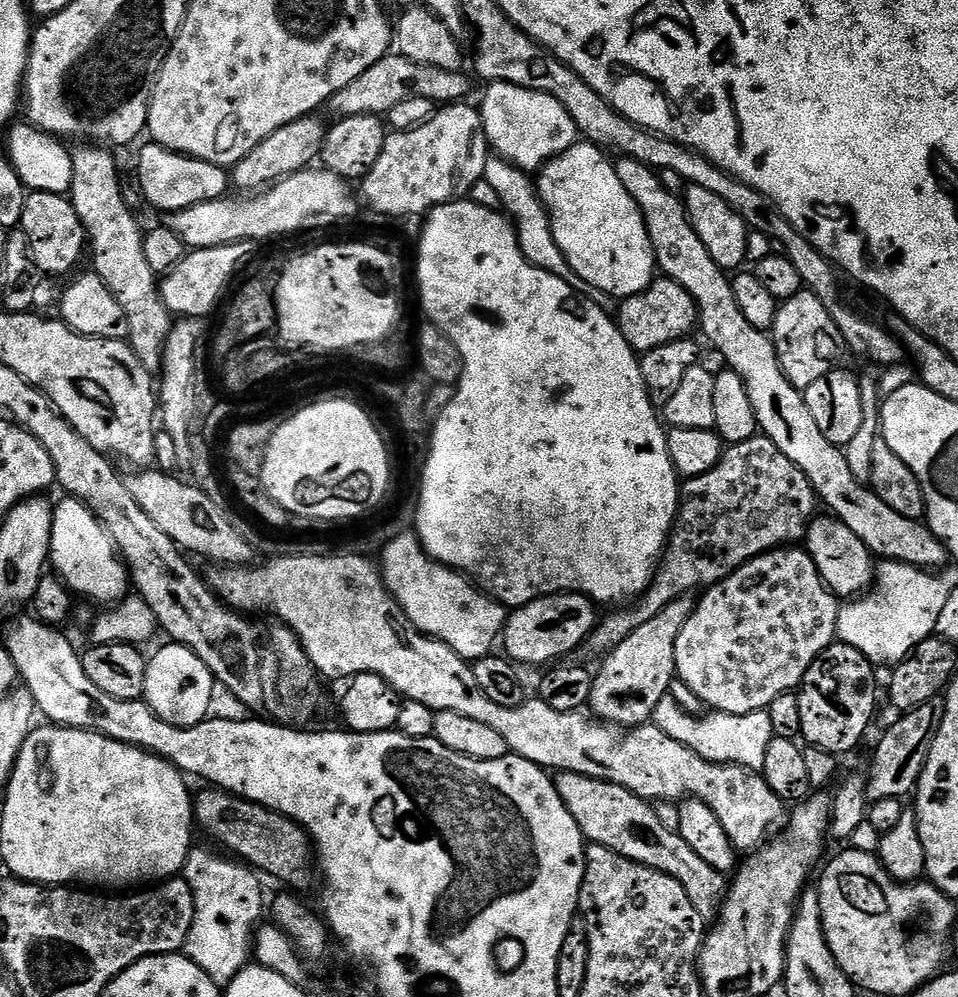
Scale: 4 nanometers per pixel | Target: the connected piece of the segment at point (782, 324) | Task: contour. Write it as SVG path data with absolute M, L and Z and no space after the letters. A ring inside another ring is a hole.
M807 290L794 294L794 298L777 307L770 335L786 378L801 390L818 382L822 374L831 372L842 353L840 331L838 326L834 326L834 318L830 318L830 310L826 310L822 298Z

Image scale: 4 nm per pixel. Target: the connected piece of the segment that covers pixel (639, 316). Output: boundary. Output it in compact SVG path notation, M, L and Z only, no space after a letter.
M667 278L653 279L648 288L636 296L626 296L619 301L620 316L618 327L626 342L632 347L633 352L643 354L654 350L663 344L675 340L683 340L689 335L691 328L698 324L698 313L694 298L678 286L678 282Z

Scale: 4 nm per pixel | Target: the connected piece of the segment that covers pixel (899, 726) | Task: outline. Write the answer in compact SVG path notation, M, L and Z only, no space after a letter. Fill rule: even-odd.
M931 703L923 704L913 708L911 712L905 712L899 717L897 724L892 724L884 732L884 737L876 744L876 753L872 756L872 765L868 768L866 775L866 796L869 801L881 800L882 798L904 798L904 795L915 789L916 781L920 776L920 768L924 764L922 753L929 743L934 732L934 725L938 720L937 709L932 709Z

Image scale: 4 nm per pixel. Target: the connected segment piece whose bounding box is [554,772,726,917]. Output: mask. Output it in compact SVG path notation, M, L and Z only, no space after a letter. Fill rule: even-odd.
M573 772L559 773L554 783L566 810L570 810L574 822L578 822L585 841L606 846L642 866L650 866L674 878L674 882L679 882L682 890L686 890L686 898L690 898L701 917L713 915L726 886L725 877L714 870L710 862L698 858L679 832L666 830L649 801L608 780L595 780Z

